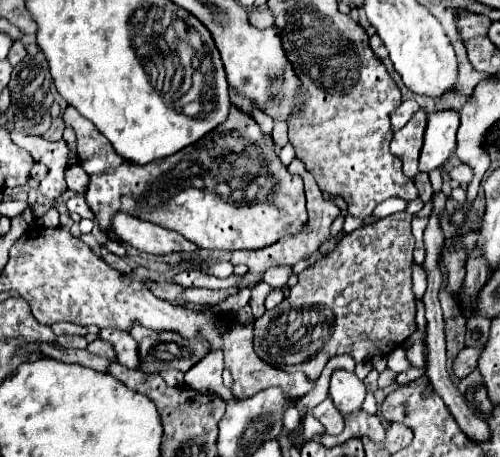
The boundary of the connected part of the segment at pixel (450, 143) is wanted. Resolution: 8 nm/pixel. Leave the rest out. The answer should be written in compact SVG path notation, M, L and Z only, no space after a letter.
M454 109L428 113L424 147L420 153L420 171L430 173L450 157L450 153L456 149L458 125L460 115Z

